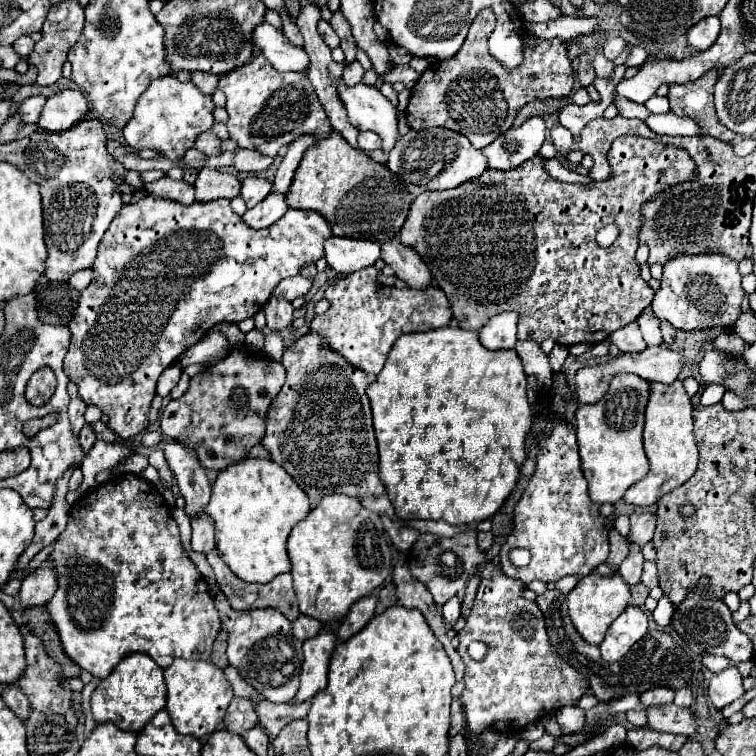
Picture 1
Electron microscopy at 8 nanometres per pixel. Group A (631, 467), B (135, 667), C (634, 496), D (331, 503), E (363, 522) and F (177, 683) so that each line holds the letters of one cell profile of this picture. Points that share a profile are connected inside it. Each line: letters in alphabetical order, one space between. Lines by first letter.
A
B
C
D E
F

